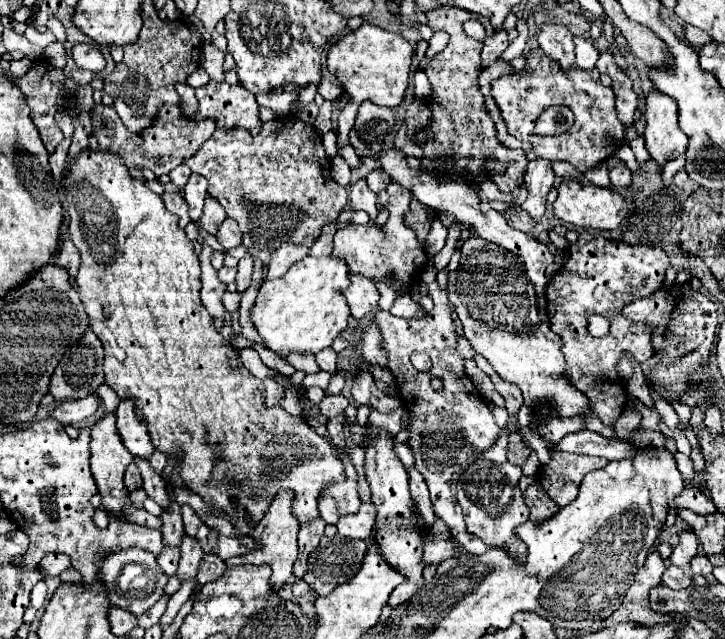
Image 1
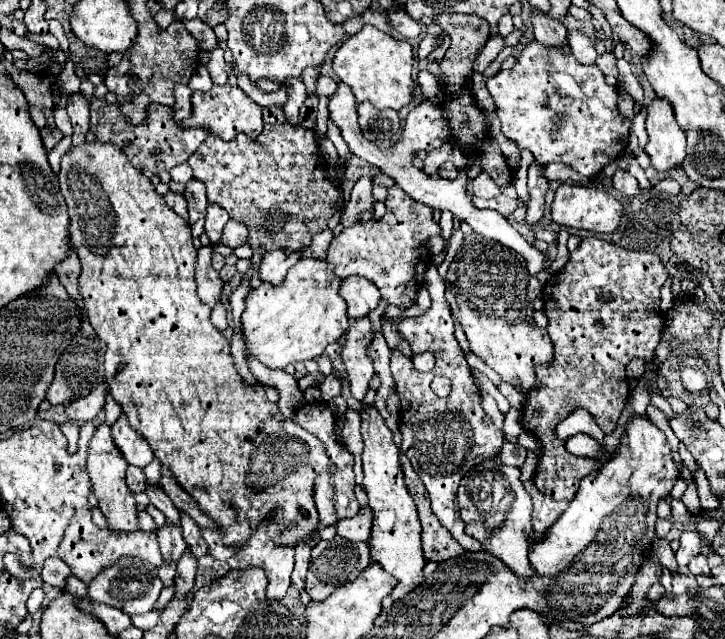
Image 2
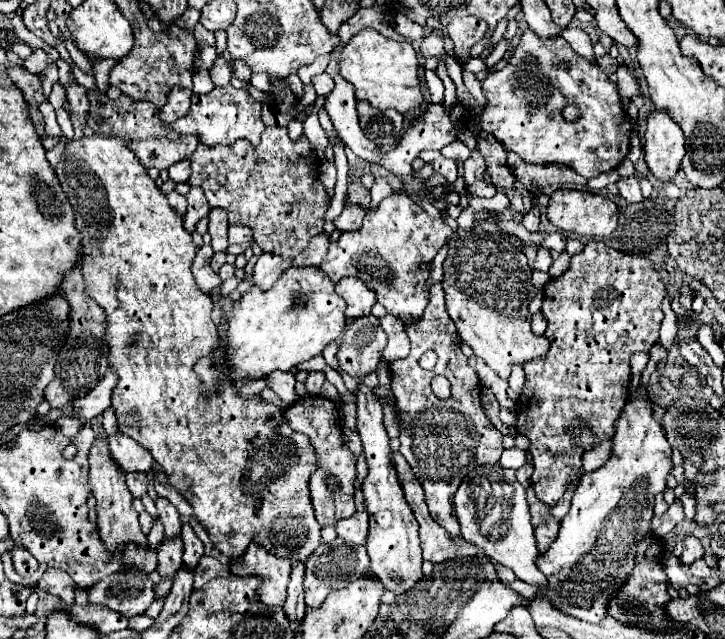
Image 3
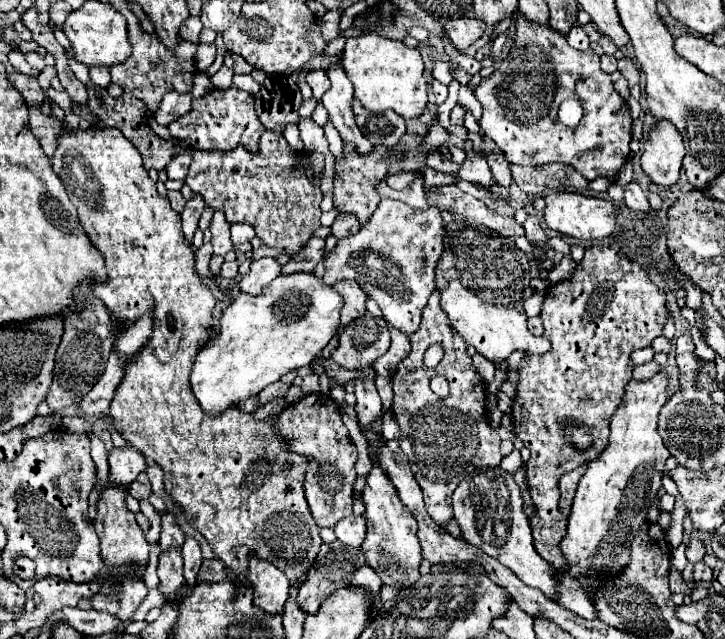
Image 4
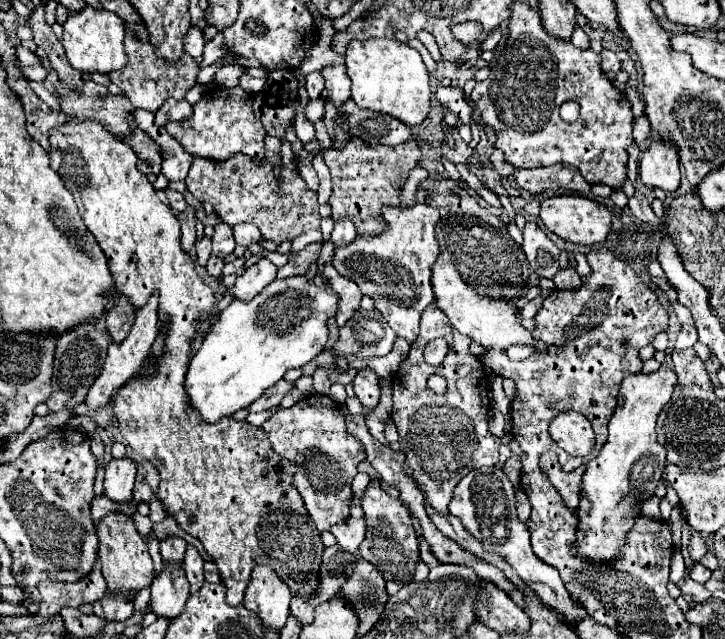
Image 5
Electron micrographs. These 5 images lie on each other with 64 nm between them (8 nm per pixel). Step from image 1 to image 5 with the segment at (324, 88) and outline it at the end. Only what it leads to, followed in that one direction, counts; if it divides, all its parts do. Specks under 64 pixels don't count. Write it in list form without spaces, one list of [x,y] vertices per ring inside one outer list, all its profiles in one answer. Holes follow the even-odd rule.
[[[310,72],[306,74],[306,90],[308,90],[308,96],[312,100],[320,98],[320,92],[324,88],[324,78],[320,76],[320,72]]]

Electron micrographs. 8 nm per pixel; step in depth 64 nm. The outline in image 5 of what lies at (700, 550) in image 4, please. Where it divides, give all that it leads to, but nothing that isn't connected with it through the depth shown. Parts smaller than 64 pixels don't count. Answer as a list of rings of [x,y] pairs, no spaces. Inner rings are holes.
[[[692,528],[692,530],[690,530],[690,542],[688,542],[688,554],[690,554],[690,558],[692,558],[694,562],[698,562],[706,552],[708,552],[708,546],[706,546],[704,538],[700,536],[698,530]]]

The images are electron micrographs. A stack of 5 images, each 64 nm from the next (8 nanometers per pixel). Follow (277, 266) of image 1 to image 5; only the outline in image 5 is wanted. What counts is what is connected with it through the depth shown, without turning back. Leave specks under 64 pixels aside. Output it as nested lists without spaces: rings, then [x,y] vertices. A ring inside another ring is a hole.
[[[262,258],[258,264],[250,266],[242,276],[238,276],[228,292],[232,294],[232,298],[252,300],[264,290],[264,286],[268,286],[276,278],[276,270],[278,268],[268,258]]]

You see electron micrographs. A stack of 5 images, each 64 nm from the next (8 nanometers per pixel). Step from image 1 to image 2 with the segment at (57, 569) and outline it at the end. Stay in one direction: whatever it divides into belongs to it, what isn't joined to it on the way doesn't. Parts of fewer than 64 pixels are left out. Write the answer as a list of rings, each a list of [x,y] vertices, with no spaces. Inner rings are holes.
[[[58,558],[46,560],[44,562],[44,570],[42,570],[42,580],[54,588],[60,588],[62,592],[66,592],[66,580],[68,580],[70,572],[66,570],[64,562],[60,562]]]

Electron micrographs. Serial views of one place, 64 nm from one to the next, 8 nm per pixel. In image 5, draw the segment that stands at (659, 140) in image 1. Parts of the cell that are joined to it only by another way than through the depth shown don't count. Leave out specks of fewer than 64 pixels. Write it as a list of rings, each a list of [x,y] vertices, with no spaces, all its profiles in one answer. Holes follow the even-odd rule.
[[[652,142],[638,164],[640,180],[648,188],[676,192],[680,186],[680,164],[676,146],[670,142]]]

